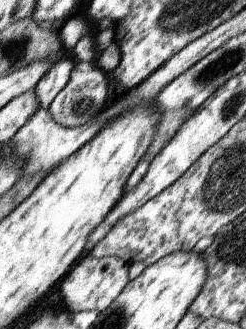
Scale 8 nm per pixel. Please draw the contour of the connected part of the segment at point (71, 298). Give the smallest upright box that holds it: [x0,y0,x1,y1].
[62,254,130,313]

